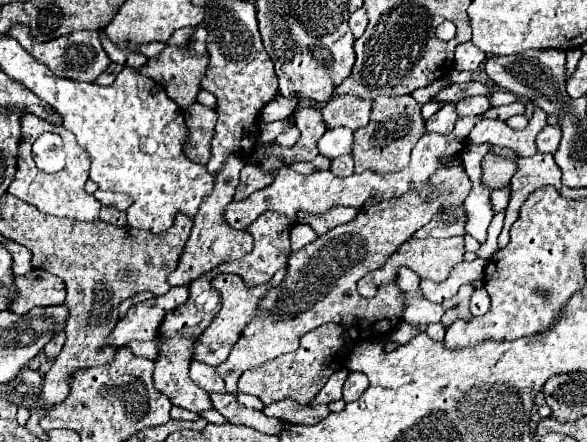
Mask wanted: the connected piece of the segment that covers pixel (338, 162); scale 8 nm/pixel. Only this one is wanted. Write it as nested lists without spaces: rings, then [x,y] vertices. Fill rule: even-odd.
[[[348,154],[348,156],[338,156],[336,160],[332,160],[332,164],[330,164],[330,170],[332,170],[332,174],[336,174],[336,176],[350,176],[354,170],[354,162],[352,162],[352,156]]]

